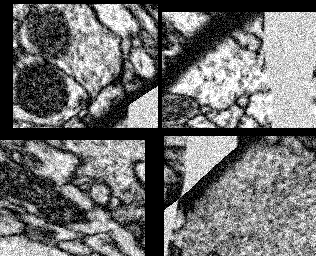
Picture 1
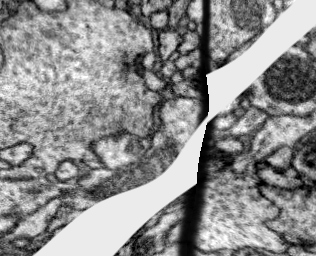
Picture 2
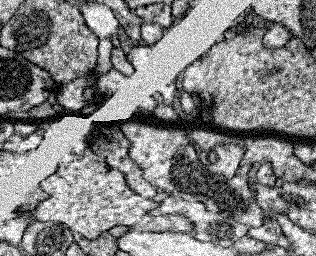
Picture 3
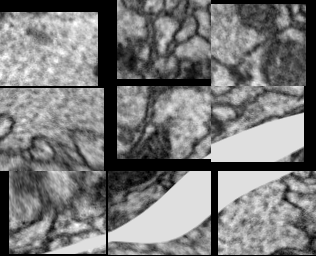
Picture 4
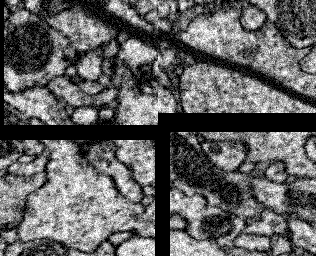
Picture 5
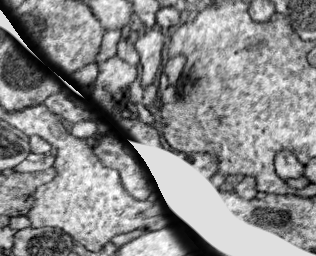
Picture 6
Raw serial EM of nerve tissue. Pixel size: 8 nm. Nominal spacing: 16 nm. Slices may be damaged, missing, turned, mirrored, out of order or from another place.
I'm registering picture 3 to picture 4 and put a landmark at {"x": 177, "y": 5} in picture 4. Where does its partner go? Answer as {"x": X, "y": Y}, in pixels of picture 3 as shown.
{"x": 127, "y": 35}

